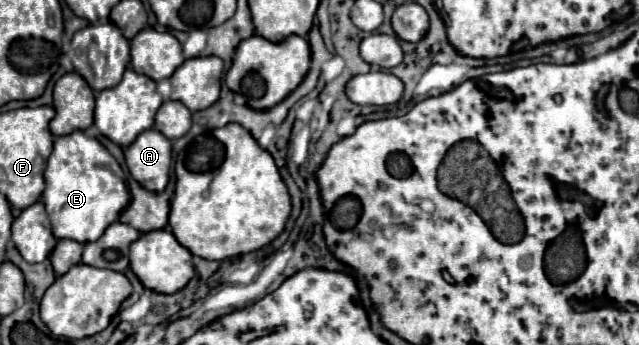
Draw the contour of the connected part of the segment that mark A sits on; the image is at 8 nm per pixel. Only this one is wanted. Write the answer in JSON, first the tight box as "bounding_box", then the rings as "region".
{"bounding_box":[126,130,172,192],"region":[[[144,130],[126,150],[126,166],[136,182],[152,192],[162,192],[168,184],[172,142],[158,130]]]}

